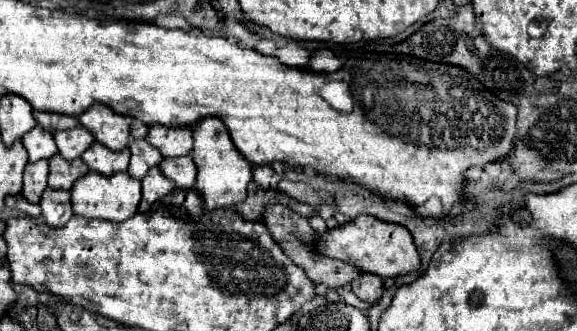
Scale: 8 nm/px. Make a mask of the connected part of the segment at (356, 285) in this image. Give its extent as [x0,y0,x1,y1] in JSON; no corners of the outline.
[351,274,383,304]

